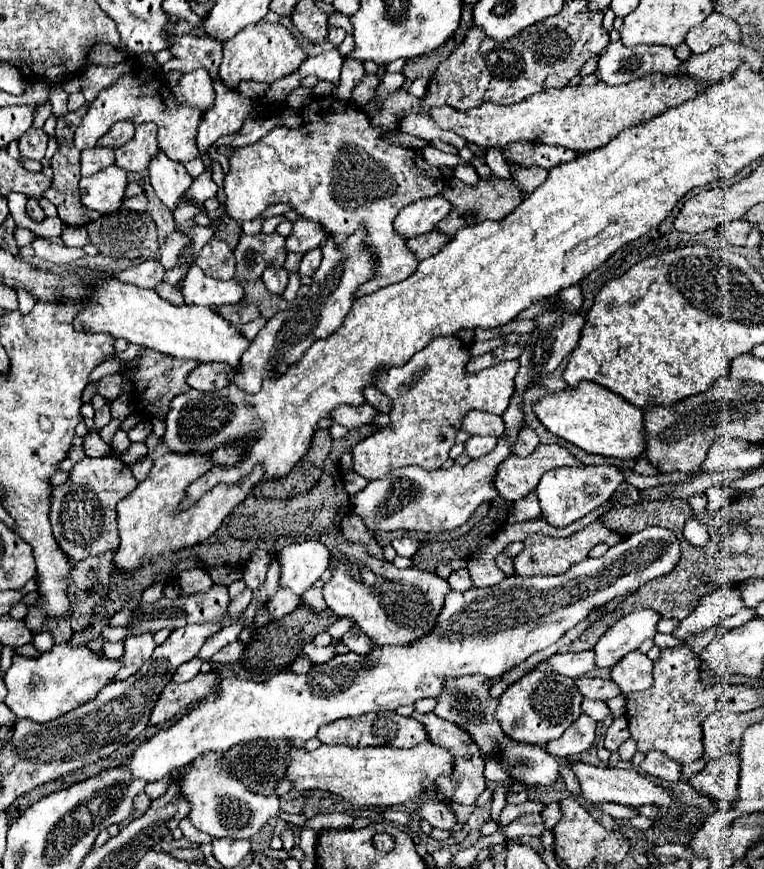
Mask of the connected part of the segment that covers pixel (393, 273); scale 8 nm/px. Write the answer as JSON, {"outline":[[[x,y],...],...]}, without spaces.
{"outline":[[[322,97],[312,99],[312,103],[304,109],[300,109],[302,127],[300,129],[272,129],[266,137],[256,141],[254,145],[236,149],[230,159],[230,171],[226,179],[226,213],[242,223],[256,219],[268,205],[274,203],[292,203],[292,207],[312,221],[318,221],[328,235],[336,237],[336,243],[342,243],[344,237],[348,237],[358,227],[368,229],[366,245],[376,251],[378,257],[378,275],[364,283],[358,289],[358,297],[370,295],[372,291],[378,291],[382,287],[388,287],[392,283],[398,283],[406,277],[410,277],[416,267],[418,259],[416,253],[412,253],[406,245],[406,239],[400,237],[400,233],[394,231],[394,219],[402,207],[416,201],[416,197],[432,197],[442,193],[444,189],[444,177],[434,167],[430,167],[418,149],[412,147],[398,147],[382,139],[380,135],[384,131],[372,129],[368,115],[356,105],[348,101],[338,101],[334,97]]]}

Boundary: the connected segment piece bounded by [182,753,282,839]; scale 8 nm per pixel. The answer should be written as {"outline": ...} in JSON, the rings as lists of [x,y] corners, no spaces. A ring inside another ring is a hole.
{"outline":[[[206,753],[204,757],[198,757],[184,775],[182,795],[192,803],[192,811],[188,817],[196,829],[208,833],[212,839],[252,839],[256,833],[260,833],[270,817],[282,813],[278,797],[260,797],[246,791],[244,785],[236,781],[236,777],[218,767],[220,757],[222,753]]]}

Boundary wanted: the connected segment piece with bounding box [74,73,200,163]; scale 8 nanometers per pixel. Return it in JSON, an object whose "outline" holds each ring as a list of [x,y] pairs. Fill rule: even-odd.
{"outline":[[[136,73],[124,75],[112,87],[100,91],[100,95],[88,107],[88,113],[82,117],[80,125],[76,127],[76,139],[74,139],[76,147],[80,151],[94,147],[98,139],[104,133],[108,133],[108,129],[116,121],[124,121],[124,119],[130,119],[134,123],[146,123],[146,121],[156,123],[158,125],[158,145],[170,159],[186,163],[186,161],[192,161],[194,157],[200,157],[200,153],[196,151],[196,129],[200,123],[200,111],[178,105],[172,93],[168,91],[168,87],[162,83],[162,79],[152,77],[146,83],[142,83],[138,81]]]}

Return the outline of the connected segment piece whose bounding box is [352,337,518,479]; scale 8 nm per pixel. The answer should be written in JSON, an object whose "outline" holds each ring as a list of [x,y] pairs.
{"outline":[[[438,337],[436,341],[432,341],[432,345],[426,345],[420,353],[416,353],[416,357],[408,361],[408,365],[402,365],[400,369],[388,369],[388,373],[384,373],[384,377],[376,381],[376,387],[394,401],[394,407],[390,411],[390,425],[366,437],[352,449],[352,469],[366,479],[380,479],[388,475],[392,469],[406,465],[418,465],[428,471],[438,469],[448,459],[448,451],[454,445],[454,435],[460,431],[462,417],[468,411],[480,409],[502,415],[510,403],[510,397],[514,395],[514,377],[518,373],[518,361],[514,359],[508,363],[498,363],[488,367],[486,371],[468,375],[466,373],[468,359],[470,359],[468,347],[458,337],[454,339]]]}

